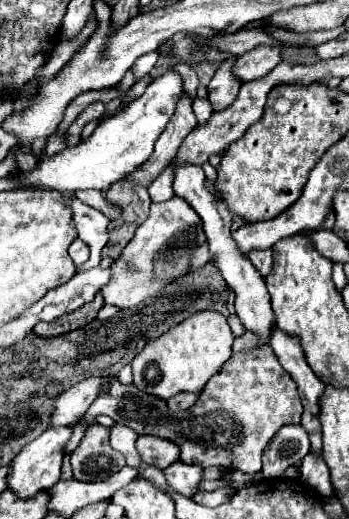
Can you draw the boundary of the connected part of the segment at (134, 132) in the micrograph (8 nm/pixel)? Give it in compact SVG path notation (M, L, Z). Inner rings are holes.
M167 69L161 77L153 79L145 93L131 101L127 109L119 115L101 121L95 133L81 141L73 149L63 149L55 157L41 155L41 163L35 171L23 173L23 179L29 187L35 189L51 189L51 191L77 191L77 189L109 189L111 183L119 181L123 175L135 171L141 163L145 163L153 153L155 139L167 127L171 115L175 113L175 103L179 103L183 95L183 77L177 69Z

